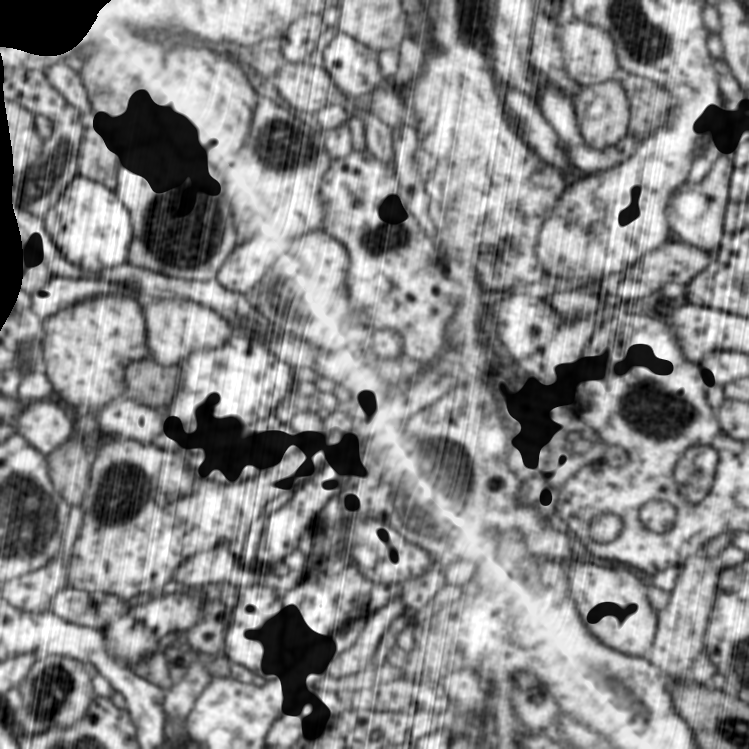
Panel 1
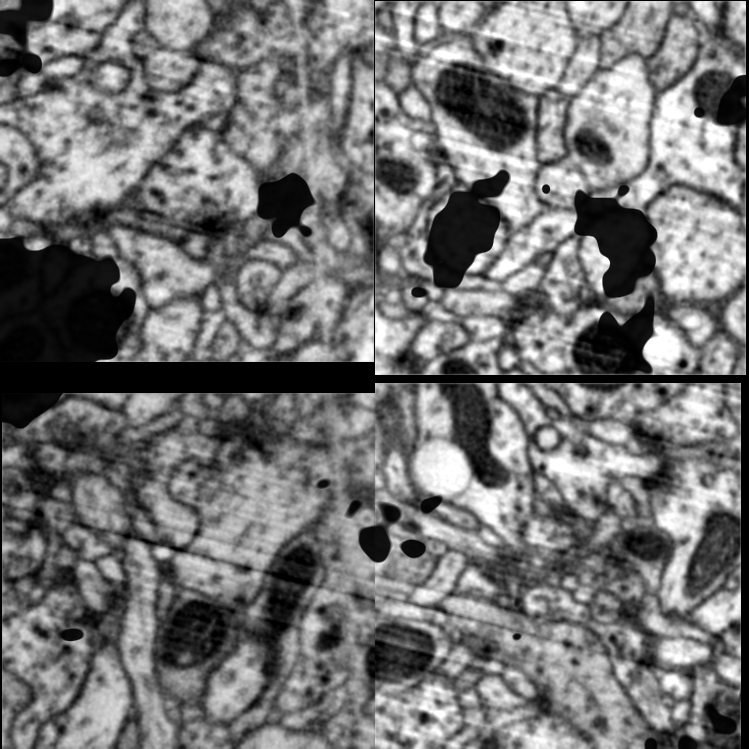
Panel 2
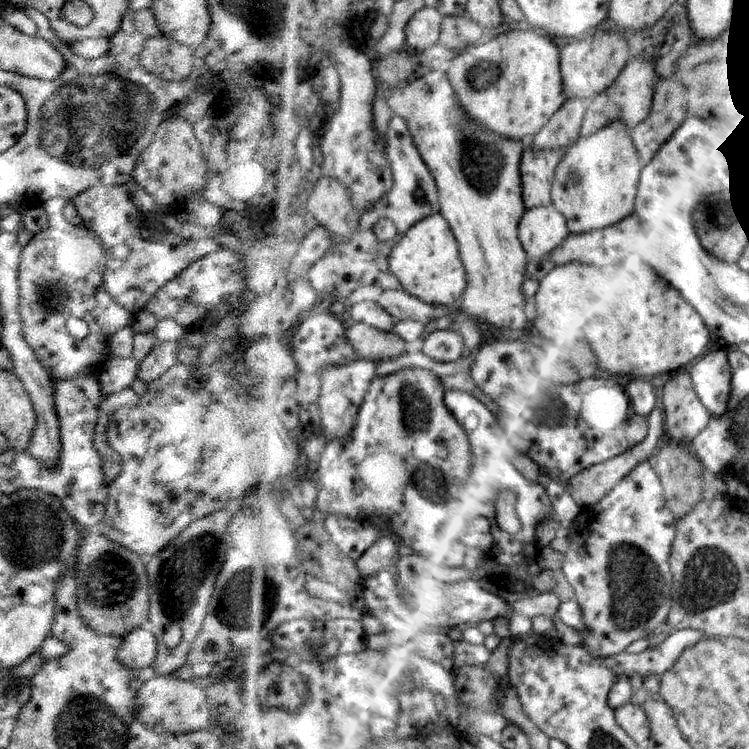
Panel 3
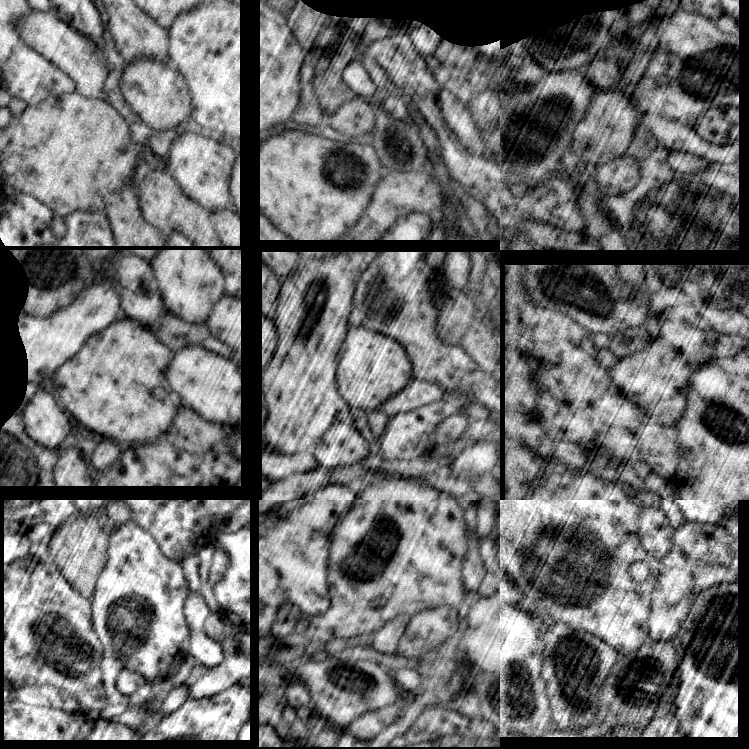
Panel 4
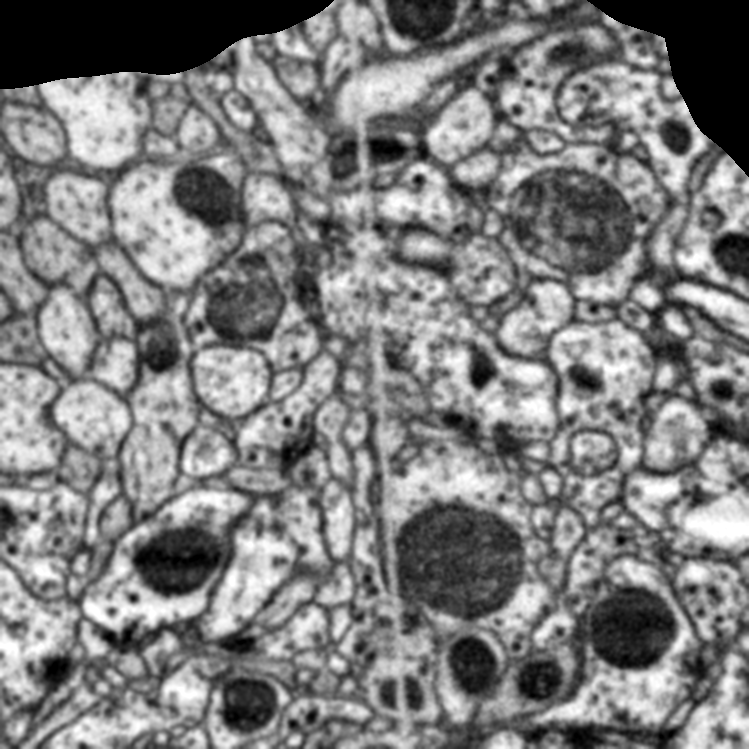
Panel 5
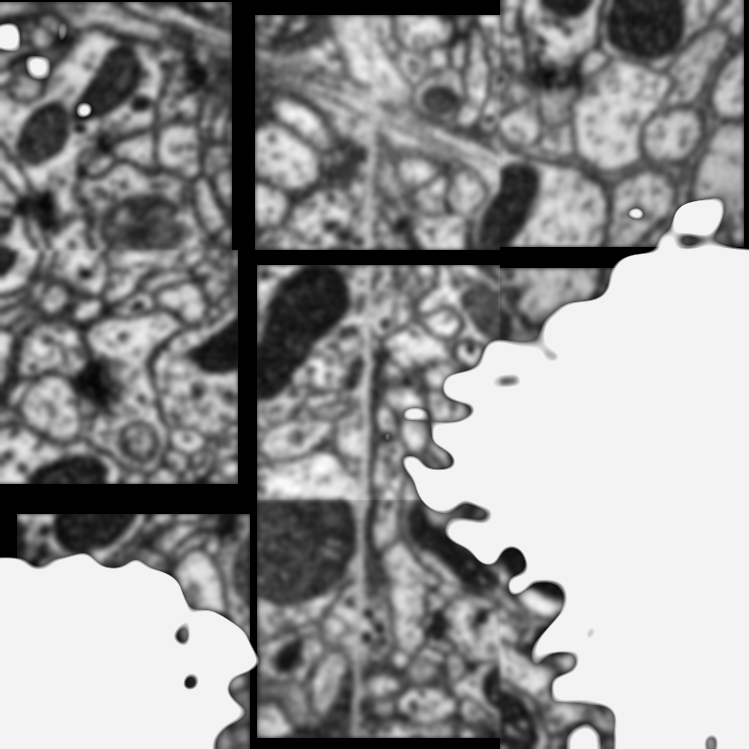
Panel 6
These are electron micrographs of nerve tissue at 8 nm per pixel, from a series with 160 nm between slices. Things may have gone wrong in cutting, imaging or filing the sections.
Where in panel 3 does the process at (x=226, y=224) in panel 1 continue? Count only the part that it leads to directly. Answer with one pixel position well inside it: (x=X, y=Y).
(x=595, y=183)

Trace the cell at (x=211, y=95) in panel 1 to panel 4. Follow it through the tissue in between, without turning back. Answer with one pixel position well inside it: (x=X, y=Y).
(x=313, y=189)

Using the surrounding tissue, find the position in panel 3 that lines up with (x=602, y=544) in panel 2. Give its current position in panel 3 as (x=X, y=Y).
(x=513, y=587)

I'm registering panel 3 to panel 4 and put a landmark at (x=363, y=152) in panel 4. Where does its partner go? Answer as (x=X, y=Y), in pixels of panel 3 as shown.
(x=444, y=67)

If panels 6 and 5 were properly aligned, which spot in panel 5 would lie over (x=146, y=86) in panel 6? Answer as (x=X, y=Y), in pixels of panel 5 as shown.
(x=560, y=80)

